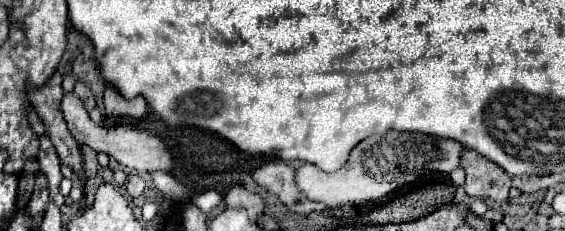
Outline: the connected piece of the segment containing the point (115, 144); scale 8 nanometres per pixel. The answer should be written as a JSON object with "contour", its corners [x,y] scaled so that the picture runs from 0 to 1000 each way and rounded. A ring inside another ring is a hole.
{"contour":[[[115,407],[108,433],[108,485],[112,511],[122,545],[122,571],[129,580],[129,597],[140,623],[150,623],[158,641],[165,641],[168,658],[186,658],[196,684],[204,684],[214,719],[228,727],[228,736],[242,736],[242,745],[303,745],[310,719],[306,667],[296,641],[296,623],[288,615],[288,597],[281,597],[274,571],[264,571],[257,554],[246,554],[239,537],[204,537],[204,545],[186,545],[186,537],[168,537],[158,511],[158,485],[150,468],[150,450],[129,407]]]}

